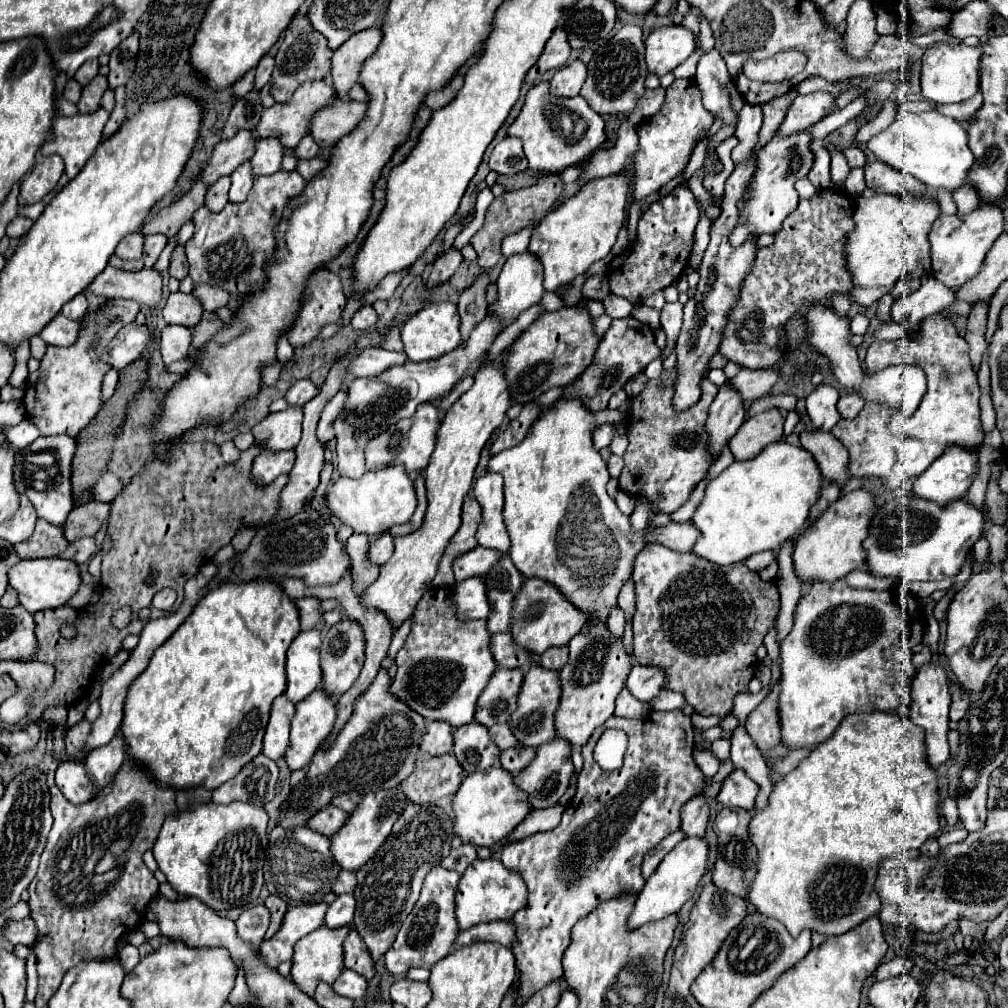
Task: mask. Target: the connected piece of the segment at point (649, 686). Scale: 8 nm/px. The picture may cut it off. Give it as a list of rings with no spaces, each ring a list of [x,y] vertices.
[[[634,664],[632,672],[628,674],[626,686],[634,698],[648,702],[664,688],[664,672],[654,666],[650,668],[650,666]]]

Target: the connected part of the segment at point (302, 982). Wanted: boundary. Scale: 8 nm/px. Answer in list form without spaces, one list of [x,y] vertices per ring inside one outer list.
[[[320,926],[314,932],[310,932],[308,936],[300,938],[296,942],[294,956],[292,956],[290,980],[302,992],[306,992],[308,996],[312,996],[314,990],[316,990],[316,986],[318,986],[318,982],[332,984],[336,980],[336,976],[342,972],[342,968],[344,968],[344,950],[342,950],[342,944],[344,944],[344,938],[348,936],[348,930],[350,930],[348,926],[342,926],[342,928],[336,928],[336,930]]]

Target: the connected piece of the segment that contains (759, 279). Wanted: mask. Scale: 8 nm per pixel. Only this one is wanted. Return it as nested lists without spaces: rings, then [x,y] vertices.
[[[830,188],[818,190],[812,198],[800,200],[798,208],[788,214],[788,218],[782,222],[782,228],[774,236],[774,244],[760,248],[756,252],[752,270],[744,278],[740,286],[740,294],[736,300],[736,306],[728,314],[726,328],[722,332],[722,342],[720,342],[720,354],[736,362],[744,368],[772,368],[784,348],[784,324],[790,320],[796,312],[804,314],[804,310],[814,304],[828,304],[828,298],[832,292],[848,292],[852,288],[848,270],[846,270],[846,260],[844,260],[844,242],[846,234],[852,230],[852,212],[854,212],[854,202],[846,192],[834,192]]]

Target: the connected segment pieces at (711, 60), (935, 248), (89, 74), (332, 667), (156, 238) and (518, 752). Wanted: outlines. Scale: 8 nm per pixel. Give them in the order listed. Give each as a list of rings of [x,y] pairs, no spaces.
[[[712,48],[710,52],[704,52],[698,60],[698,72],[696,72],[696,84],[702,92],[702,104],[708,112],[718,114],[724,124],[734,124],[738,122],[738,114],[730,108],[728,102],[728,92],[726,86],[730,82],[730,74],[726,70],[726,64],[720,56],[720,52],[716,52],[716,48]]]
[[[980,204],[974,212],[966,216],[938,216],[936,224],[932,224],[932,232],[928,234],[930,238],[930,258],[932,258],[932,276],[940,280],[948,288],[960,288],[966,280],[976,276],[984,264],[984,258],[996,238],[1002,234],[1004,228],[1004,214],[1002,208],[990,206],[990,204]]]
[[[88,60],[88,62],[84,62],[82,68],[76,72],[74,80],[76,80],[80,86],[86,86],[96,74],[98,74],[98,60]]]
[[[344,620],[338,622],[336,626],[328,628],[324,632],[324,640],[322,640],[322,648],[320,648],[320,662],[322,662],[322,674],[324,674],[324,682],[322,688],[330,698],[338,698],[342,696],[358,678],[362,664],[364,664],[364,632],[360,628],[360,624]]]
[[[154,234],[154,236],[146,236],[144,240],[144,268],[152,268],[160,256],[160,252],[164,250],[166,246],[166,238],[160,236],[160,234]]]
[[[518,744],[516,748],[502,750],[500,766],[504,766],[504,770],[508,770],[510,774],[516,774],[522,768],[526,768],[532,758],[534,758],[534,748],[524,748],[522,744]]]

